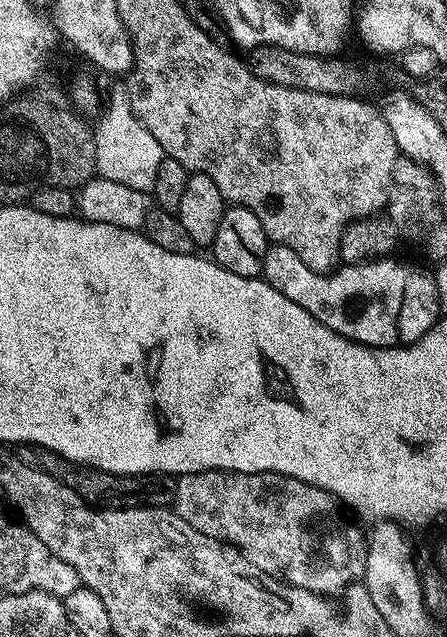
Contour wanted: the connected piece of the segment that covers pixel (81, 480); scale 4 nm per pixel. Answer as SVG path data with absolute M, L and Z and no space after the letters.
M26 444L18 447L17 453L25 464L37 468L46 474L52 474L57 480L61 480L77 496L81 496L90 506L111 508L116 504L133 500L136 506L162 506L170 507L177 496L177 481L169 474L110 474L104 470L92 470L90 468L77 468L75 463L65 460L57 452L41 446L29 446Z

